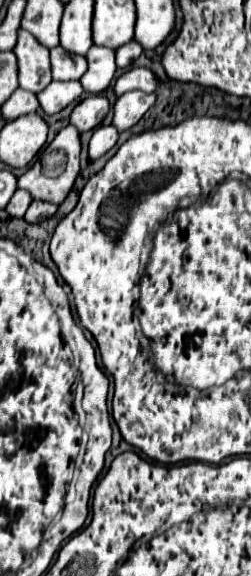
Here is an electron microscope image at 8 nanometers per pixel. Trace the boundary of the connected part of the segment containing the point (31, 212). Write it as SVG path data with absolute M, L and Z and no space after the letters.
M32 201L30 207L28 207L28 211L26 211L26 215L24 215L24 221L26 221L26 223L40 223L40 221L52 217L52 215L56 213L56 209L58 209L58 207L52 205L52 203Z

